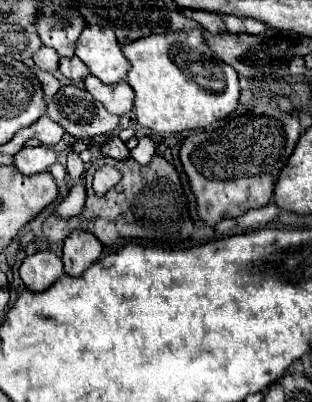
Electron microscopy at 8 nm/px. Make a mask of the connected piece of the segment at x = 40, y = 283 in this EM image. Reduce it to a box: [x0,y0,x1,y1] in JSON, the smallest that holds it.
[20,252,62,292]

